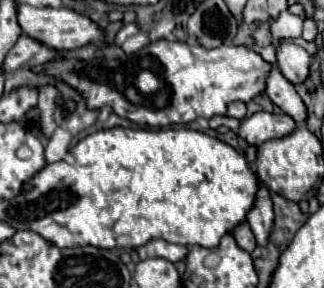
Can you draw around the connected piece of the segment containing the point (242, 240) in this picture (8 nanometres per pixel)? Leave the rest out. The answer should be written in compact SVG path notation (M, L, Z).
M241 223L241 225L233 231L233 237L235 237L237 245L239 245L241 249L245 249L247 253L251 253L251 251L257 247L257 241L255 241L255 237L253 237L253 231L251 231L251 227L249 227L247 223Z

